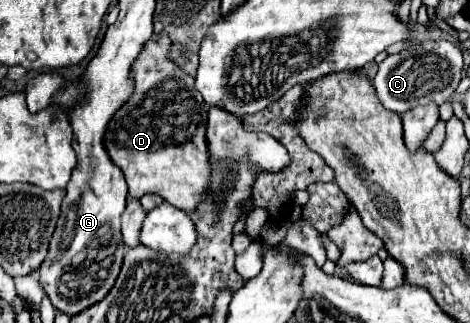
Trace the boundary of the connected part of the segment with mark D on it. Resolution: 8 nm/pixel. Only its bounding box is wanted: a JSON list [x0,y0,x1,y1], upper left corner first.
[103,33,209,213]

